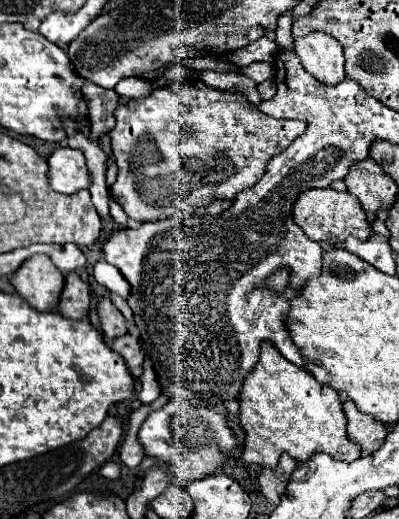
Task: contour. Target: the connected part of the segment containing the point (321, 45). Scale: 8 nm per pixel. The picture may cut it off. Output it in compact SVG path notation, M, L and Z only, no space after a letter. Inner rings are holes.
M308 34L294 42L294 50L304 66L318 82L336 86L346 78L344 54L340 44L328 34Z

